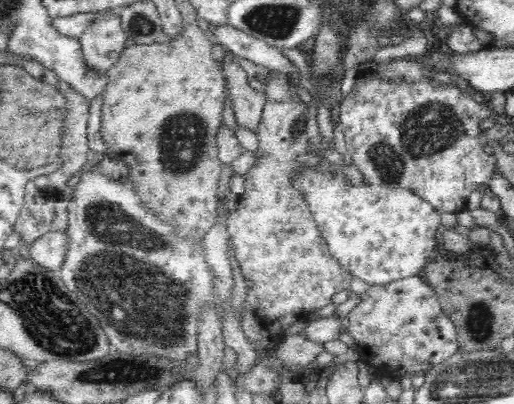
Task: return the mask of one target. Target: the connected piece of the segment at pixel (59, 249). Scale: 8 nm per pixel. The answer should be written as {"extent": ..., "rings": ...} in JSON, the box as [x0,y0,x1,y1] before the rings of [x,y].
{"extent":[29,232,67,272],"rings":[[[49,232],[34,240],[29,248],[29,256],[39,267],[59,272],[67,241],[66,232]]]}

